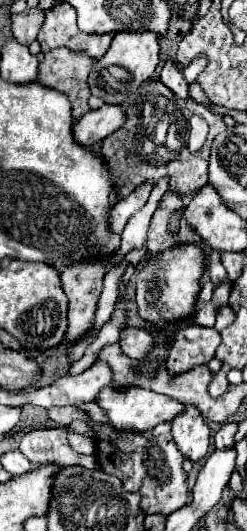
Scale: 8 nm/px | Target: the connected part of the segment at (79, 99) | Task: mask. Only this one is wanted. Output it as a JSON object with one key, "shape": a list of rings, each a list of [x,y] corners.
{"shape":[[[52,49],[44,55],[38,71],[38,83],[56,91],[62,91],[72,103],[74,121],[90,111],[88,97],[90,87],[86,83],[92,69],[92,59],[86,53],[76,53],[70,49]]]}

